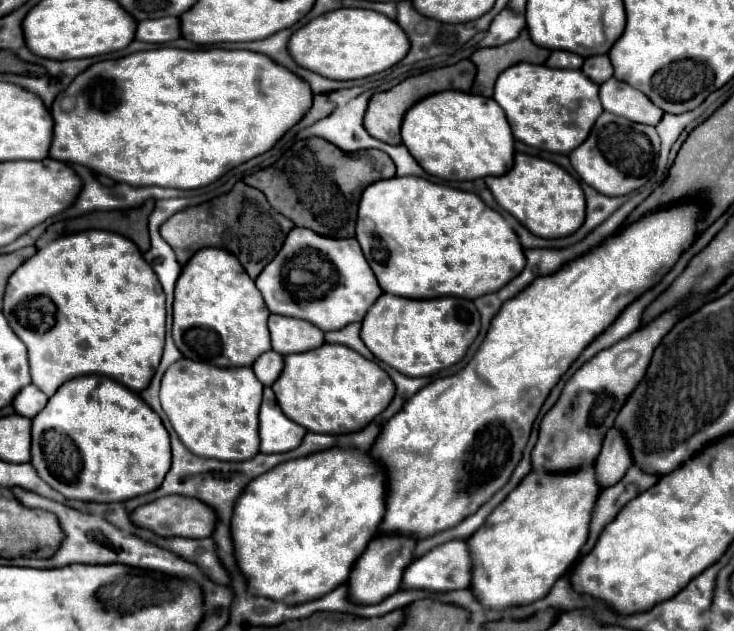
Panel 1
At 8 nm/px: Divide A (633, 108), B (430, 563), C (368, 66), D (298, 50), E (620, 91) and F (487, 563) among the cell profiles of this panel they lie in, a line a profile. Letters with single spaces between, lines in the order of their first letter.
A E
B
C D
F

